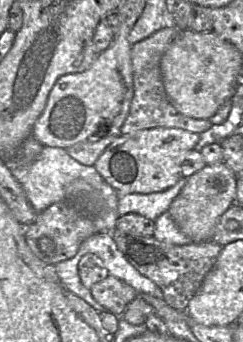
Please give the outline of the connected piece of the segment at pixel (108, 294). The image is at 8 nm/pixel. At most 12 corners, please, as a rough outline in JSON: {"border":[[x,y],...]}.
{"border":[[108,275],[90,288],[108,312],[121,316],[137,291]]}

